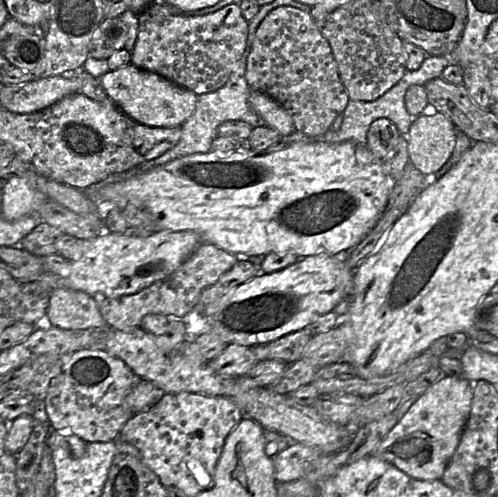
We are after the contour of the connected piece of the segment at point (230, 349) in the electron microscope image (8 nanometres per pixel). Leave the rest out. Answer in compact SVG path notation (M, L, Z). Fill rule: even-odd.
M230 343L208 365L221 376L243 376L259 362L251 347Z

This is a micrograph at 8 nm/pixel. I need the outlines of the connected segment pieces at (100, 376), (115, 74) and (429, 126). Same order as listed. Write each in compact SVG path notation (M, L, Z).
M88 347L70 354L64 358L61 372L52 379L43 397L51 429L60 434L74 434L86 443L115 441L123 426L133 416L125 399L139 379L125 362L110 356L101 347Z
M129 63L98 78L108 97L130 118L150 127L181 126L194 112L197 95L161 75Z
M442 113L414 117L407 133L410 164L425 176L437 172L451 156L457 132Z

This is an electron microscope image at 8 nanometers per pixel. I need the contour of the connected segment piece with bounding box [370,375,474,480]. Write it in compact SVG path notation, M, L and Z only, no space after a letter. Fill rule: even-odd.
M442 375L433 383L398 420L370 455L392 464L417 480L440 480L453 456L469 417L473 384L462 376Z

